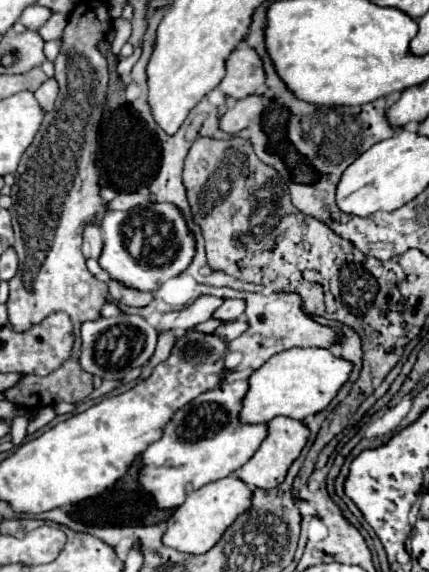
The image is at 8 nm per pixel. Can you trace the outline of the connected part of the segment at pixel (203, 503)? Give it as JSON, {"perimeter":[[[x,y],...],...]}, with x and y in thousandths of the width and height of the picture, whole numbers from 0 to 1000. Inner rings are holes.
{"perimeter":[[[545,829],[527,832],[517,839],[490,843],[476,853],[438,864],[434,878],[406,892],[406,899],[392,906],[392,923],[378,937],[382,955],[396,955],[415,965],[434,969],[476,969],[485,965],[522,934],[522,927],[583,888],[587,881],[587,857],[559,843]]]}

